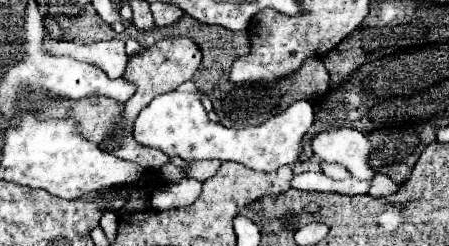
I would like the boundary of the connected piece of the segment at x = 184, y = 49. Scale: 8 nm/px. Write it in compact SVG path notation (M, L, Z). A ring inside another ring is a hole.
M187 37L163 39L155 47L145 49L145 53L129 57L129 65L127 65L125 73L123 73L123 79L135 83L137 85L137 93L125 103L125 109L123 109L119 125L123 125L123 129L131 129L135 117L139 115L139 111L145 105L149 105L149 101L153 101L153 97L157 97L161 93L169 93L169 91L177 89L181 83L189 81L193 77L193 73L197 71L199 63L201 63L201 51Z

